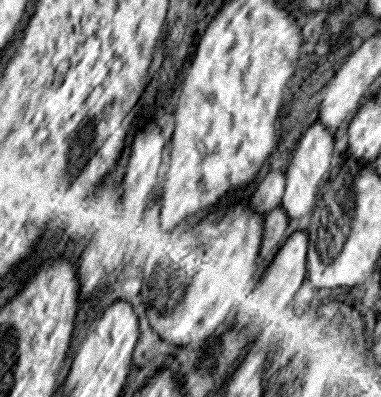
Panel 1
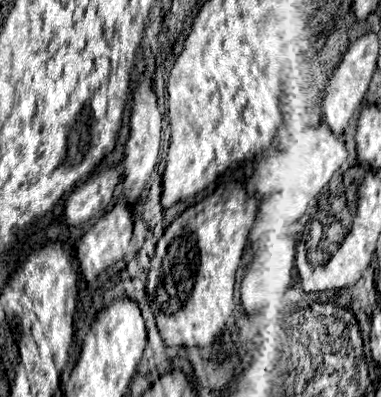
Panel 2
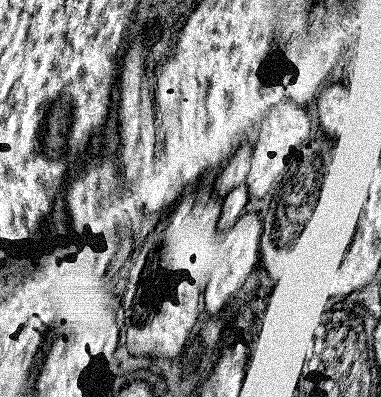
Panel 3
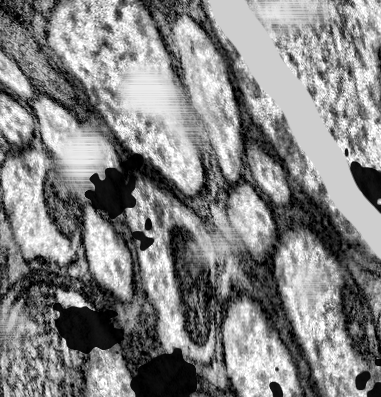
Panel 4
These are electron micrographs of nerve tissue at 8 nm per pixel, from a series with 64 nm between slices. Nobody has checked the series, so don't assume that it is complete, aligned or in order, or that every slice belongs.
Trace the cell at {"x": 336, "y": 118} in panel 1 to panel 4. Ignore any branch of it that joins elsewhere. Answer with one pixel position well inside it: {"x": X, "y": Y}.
{"x": 4, "y": 70}

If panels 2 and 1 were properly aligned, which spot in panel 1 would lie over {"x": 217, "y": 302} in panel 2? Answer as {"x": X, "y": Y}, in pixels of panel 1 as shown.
{"x": 211, "y": 301}

